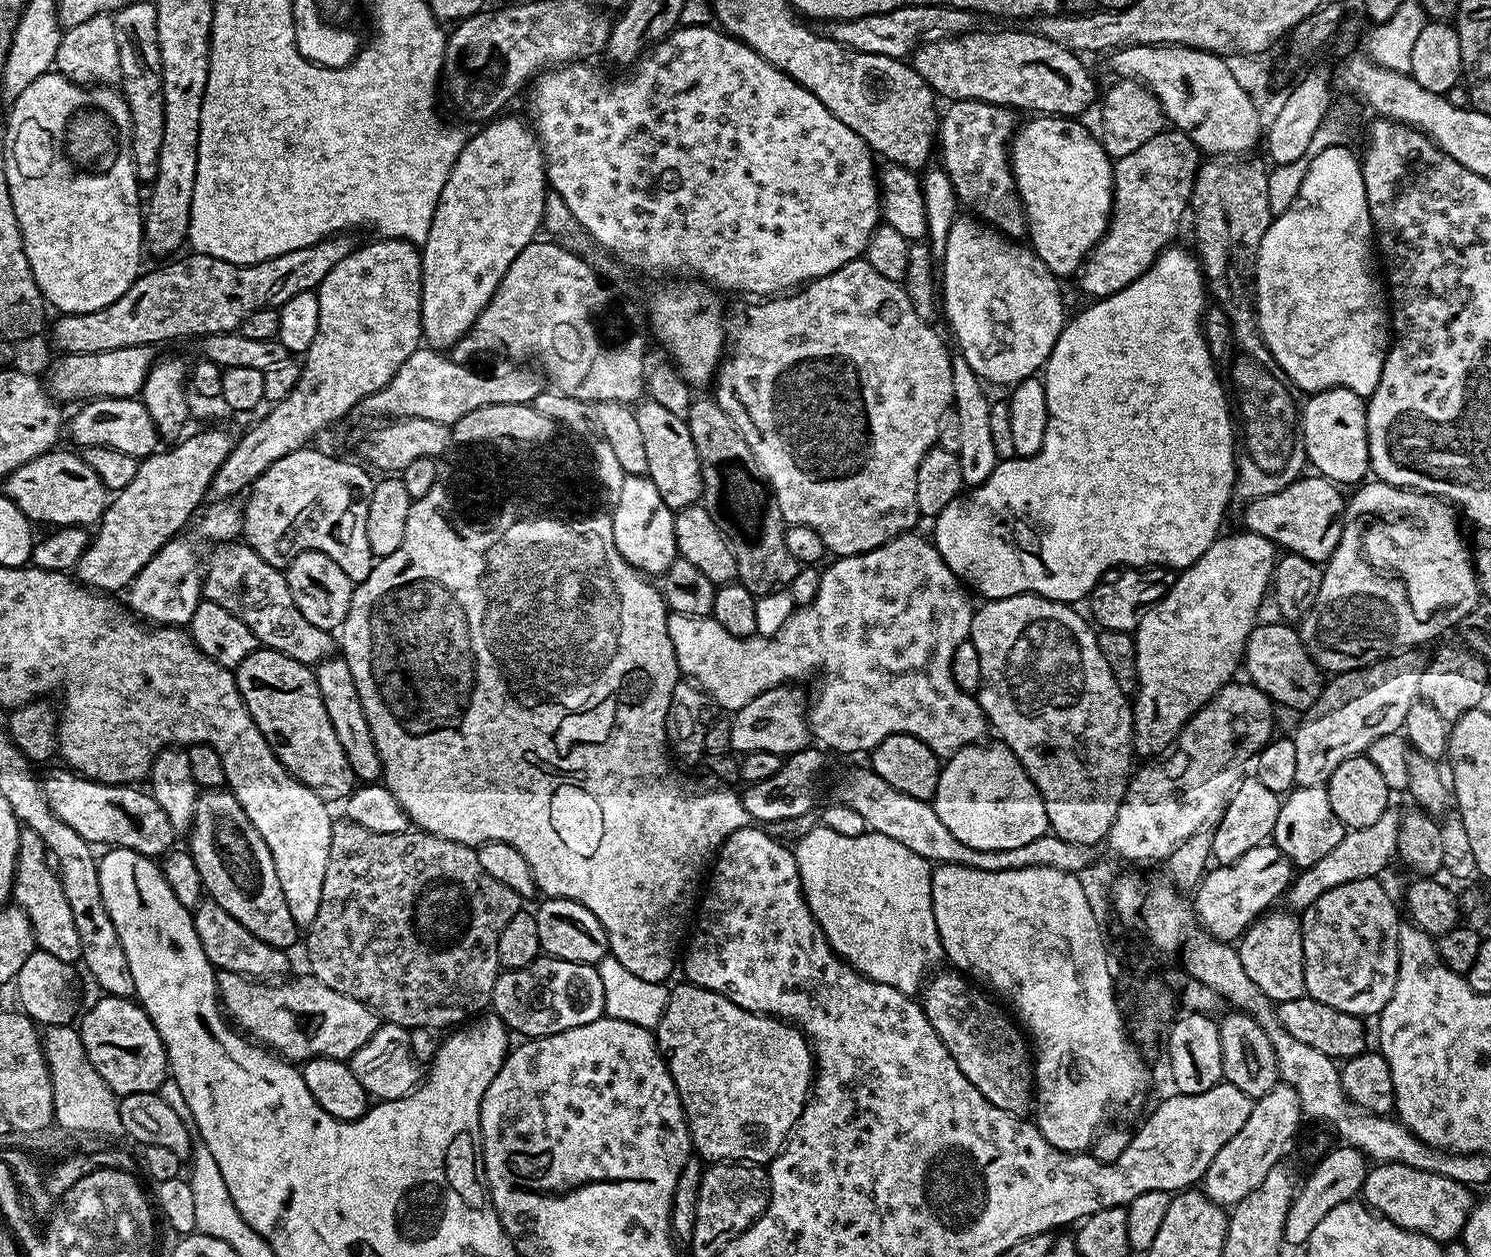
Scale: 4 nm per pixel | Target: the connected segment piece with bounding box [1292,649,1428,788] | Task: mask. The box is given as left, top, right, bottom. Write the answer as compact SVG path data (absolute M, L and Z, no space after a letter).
M1404 649L1401 653L1379 660L1368 667L1362 667L1358 671L1337 673L1325 683L1318 702L1301 713L1300 722L1292 732L1297 751L1295 780L1299 787L1325 785L1330 774L1342 762L1346 762L1346 759L1367 753L1370 744L1375 740L1403 729L1411 706L1421 697L1422 674L1425 673L1428 663L1427 655L1424 656L1422 653L1421 649Z

